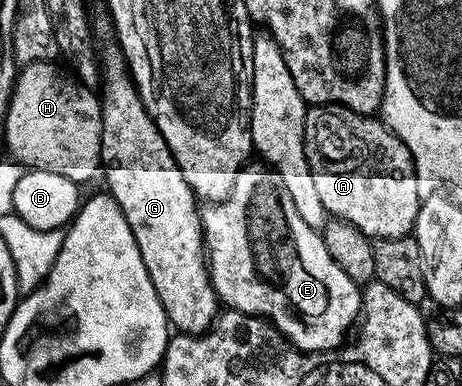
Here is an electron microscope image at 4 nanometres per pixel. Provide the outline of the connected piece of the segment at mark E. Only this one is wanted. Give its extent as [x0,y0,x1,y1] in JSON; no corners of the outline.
[201,163,362,352]

